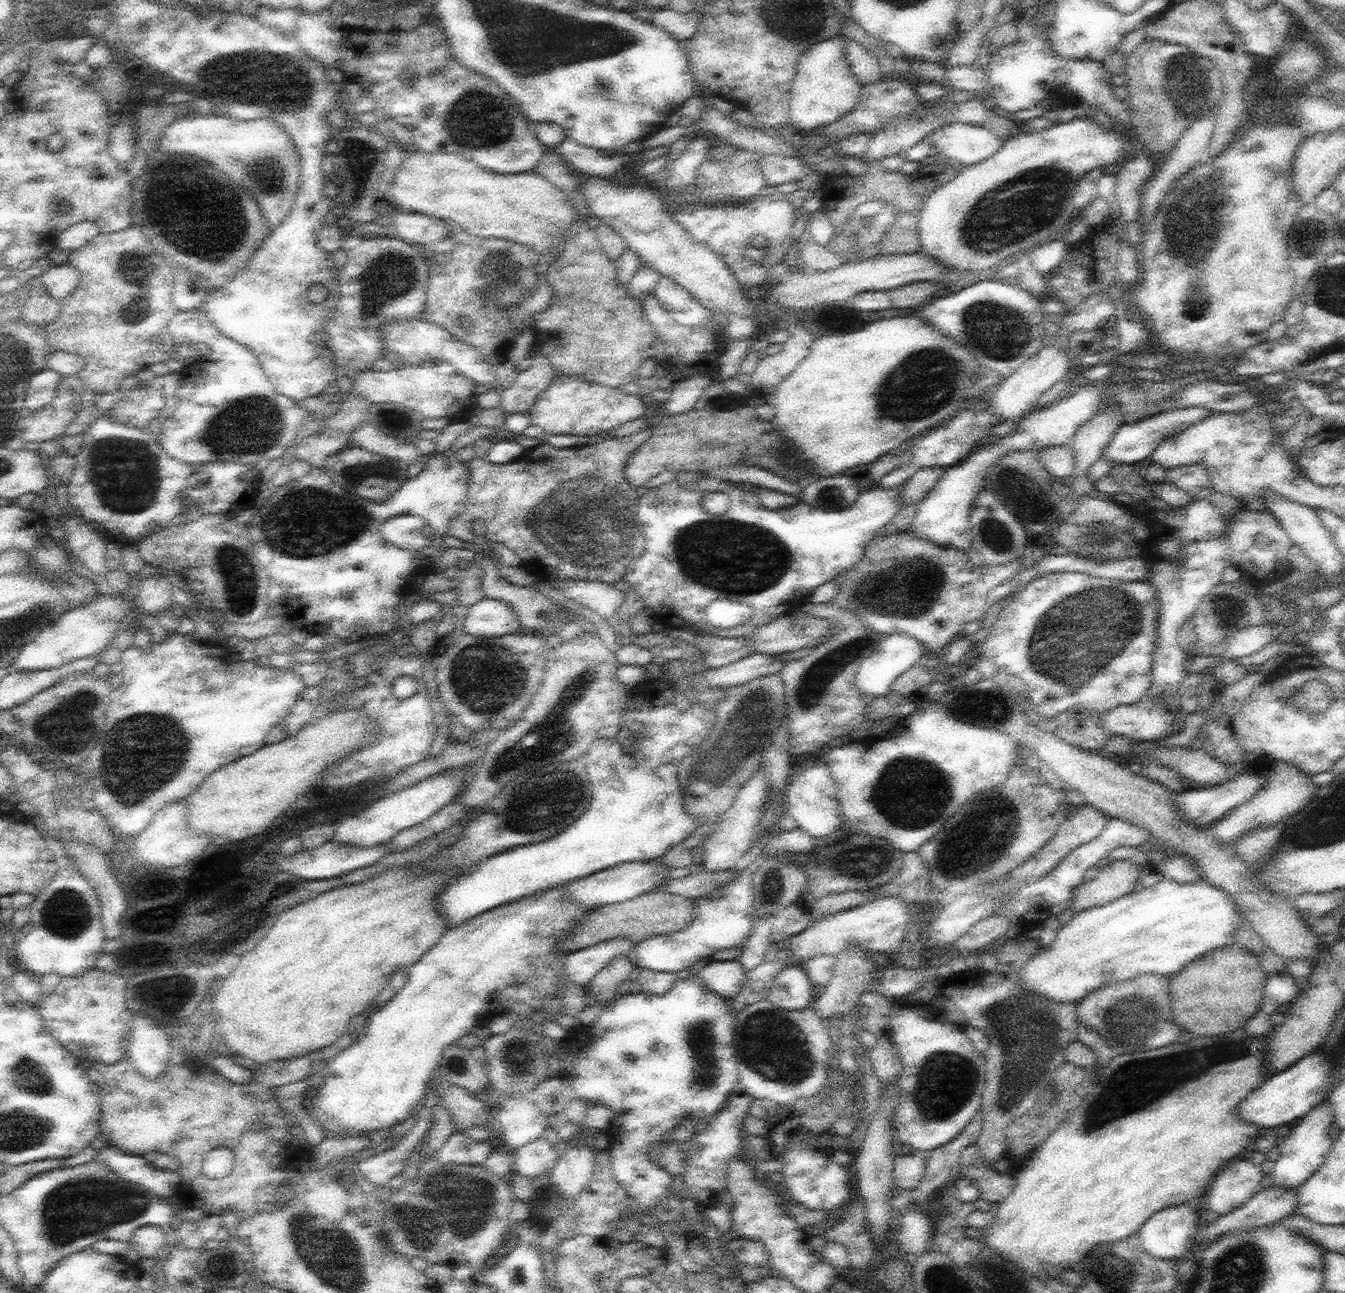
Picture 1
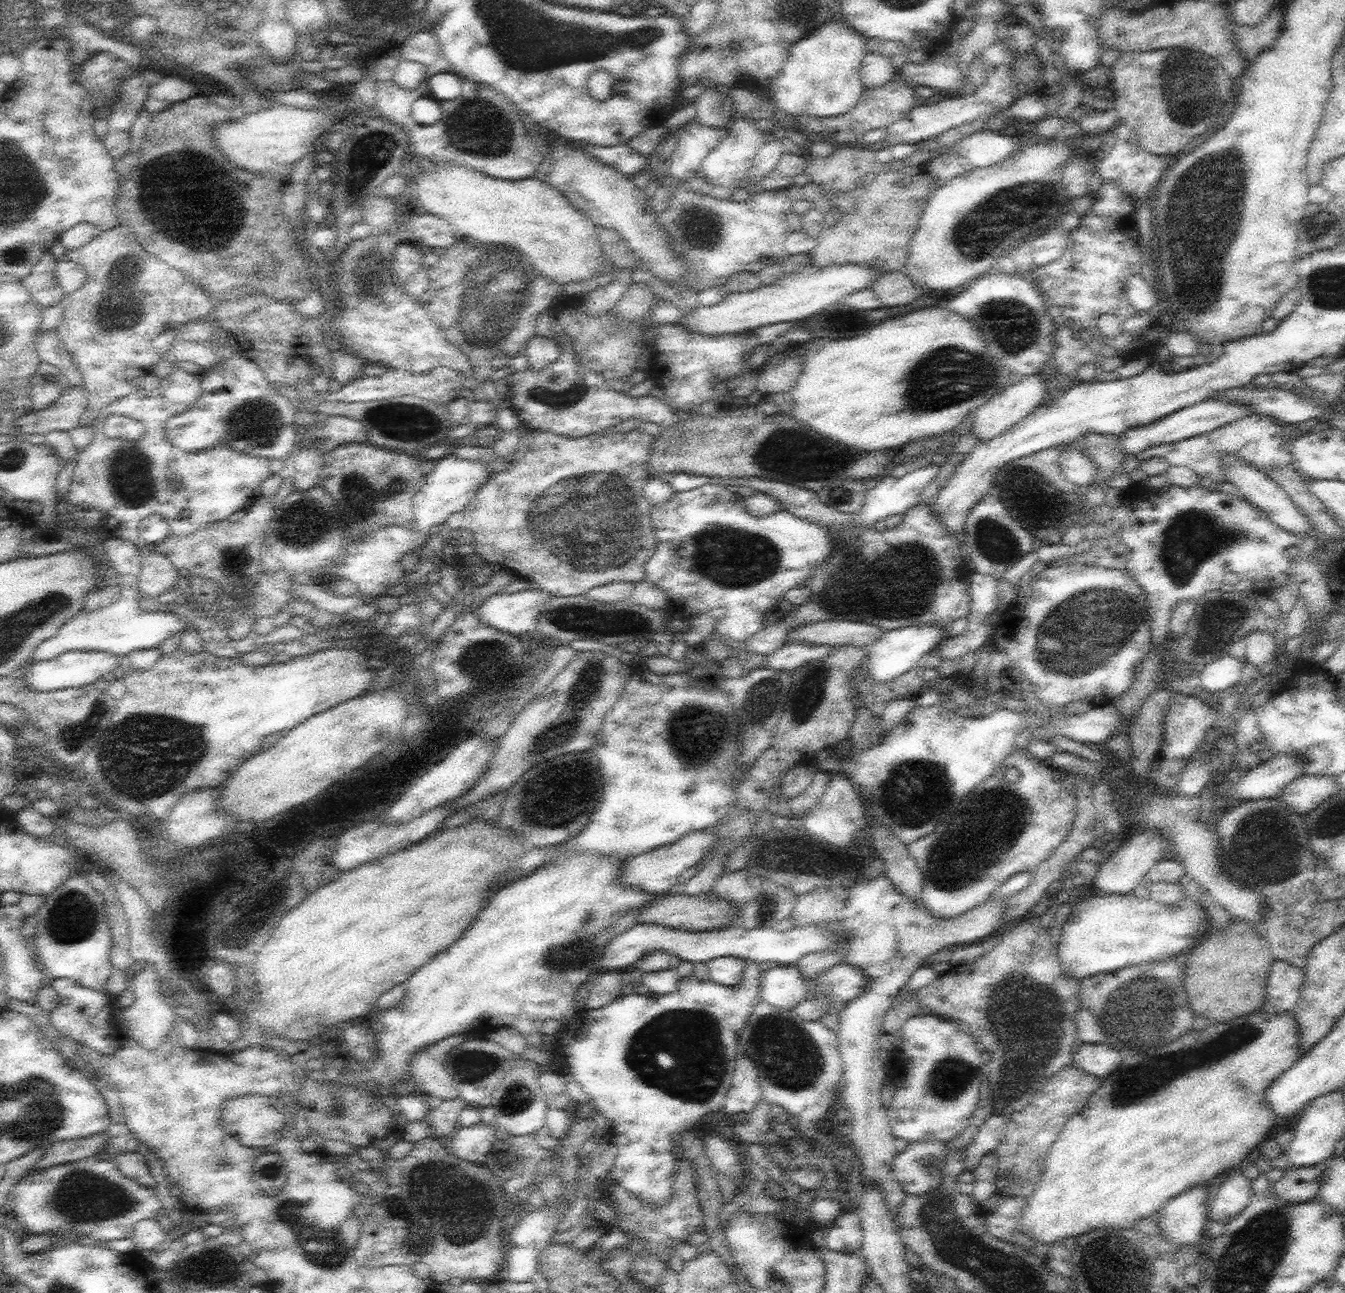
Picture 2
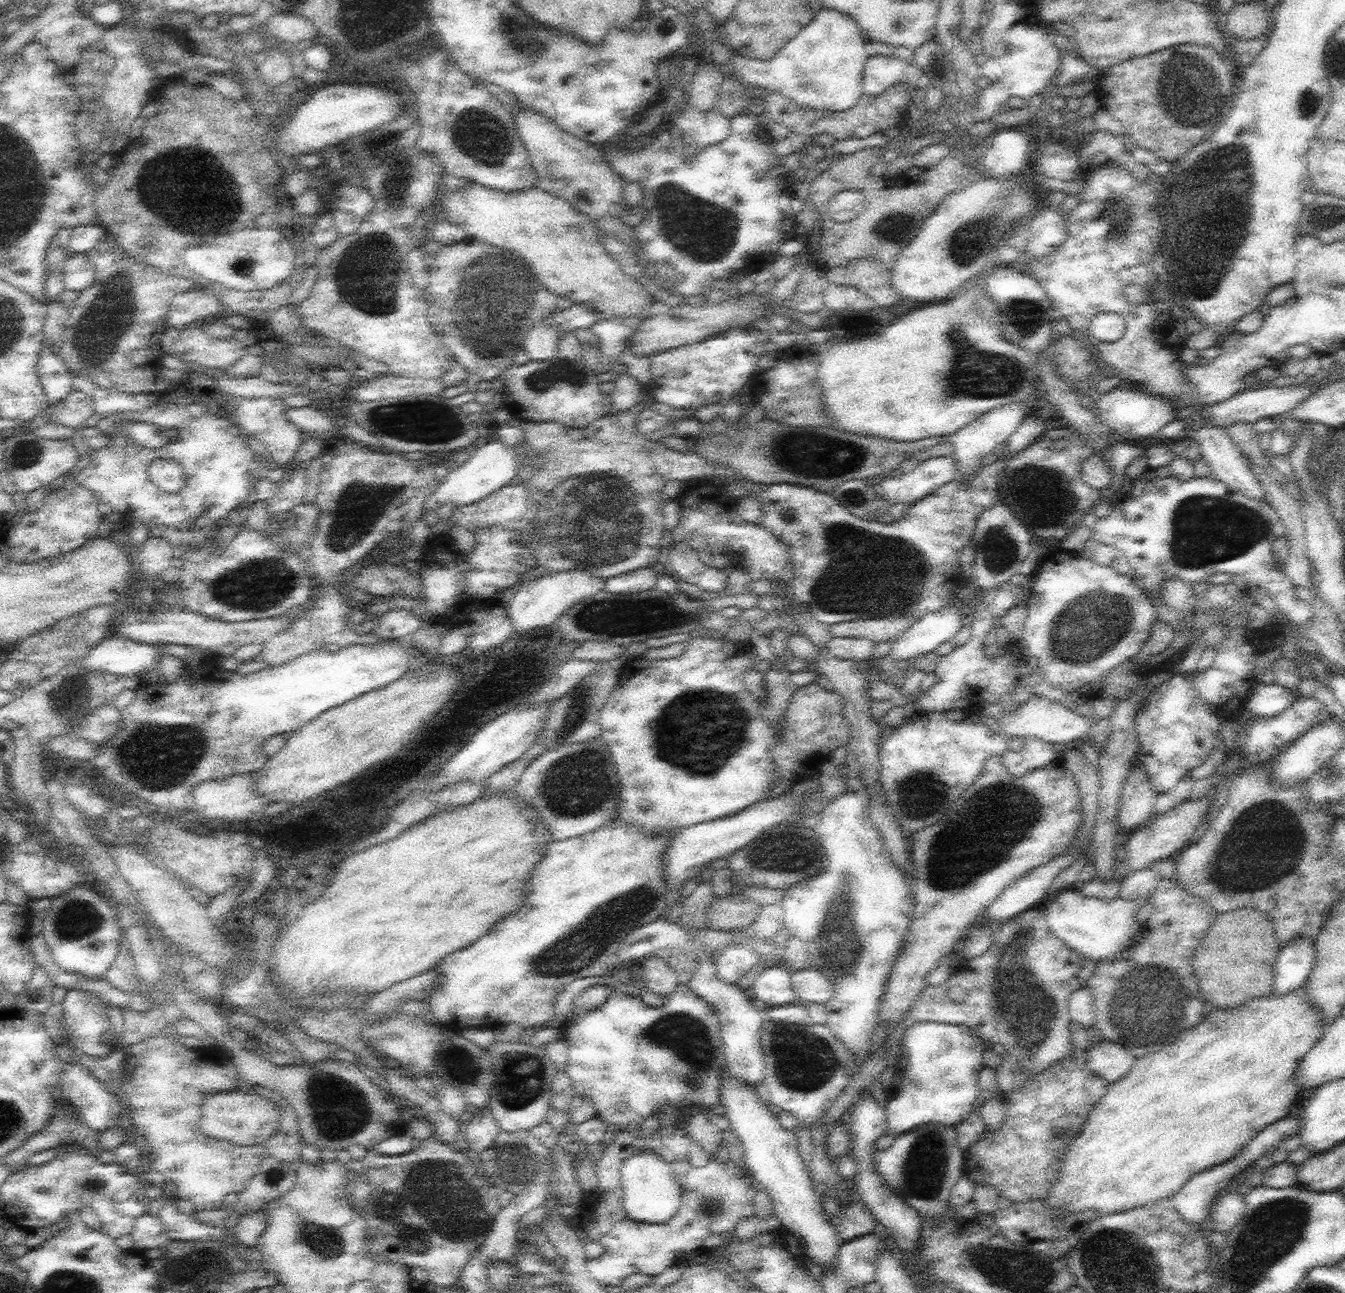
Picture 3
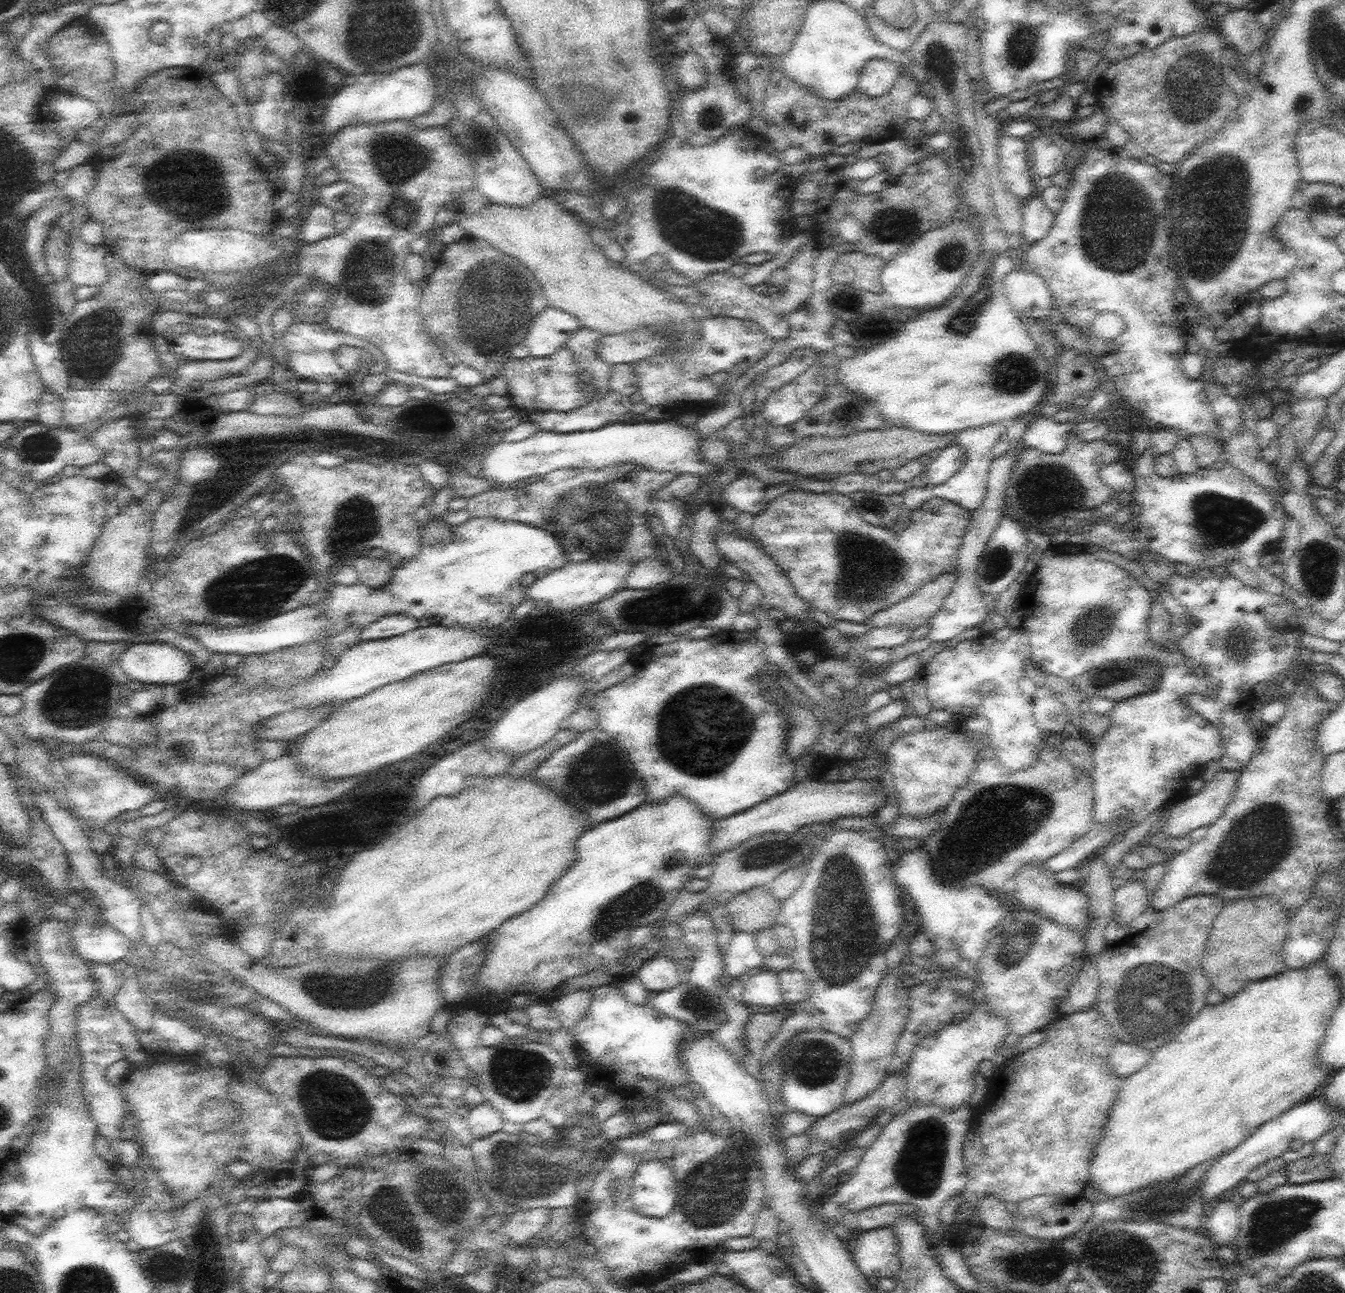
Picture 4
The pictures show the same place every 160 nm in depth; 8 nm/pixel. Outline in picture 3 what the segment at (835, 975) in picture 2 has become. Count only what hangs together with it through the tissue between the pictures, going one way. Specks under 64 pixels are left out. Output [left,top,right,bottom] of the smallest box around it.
[791,966,835,1007]

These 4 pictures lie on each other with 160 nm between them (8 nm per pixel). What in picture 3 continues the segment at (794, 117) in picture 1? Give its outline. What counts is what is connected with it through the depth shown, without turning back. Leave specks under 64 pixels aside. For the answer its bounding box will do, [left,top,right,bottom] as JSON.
[710,6,895,113]

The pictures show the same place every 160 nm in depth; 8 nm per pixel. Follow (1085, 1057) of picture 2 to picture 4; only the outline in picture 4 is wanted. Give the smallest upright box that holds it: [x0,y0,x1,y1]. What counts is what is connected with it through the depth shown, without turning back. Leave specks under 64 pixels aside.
[1108,1041,1152,1079]

